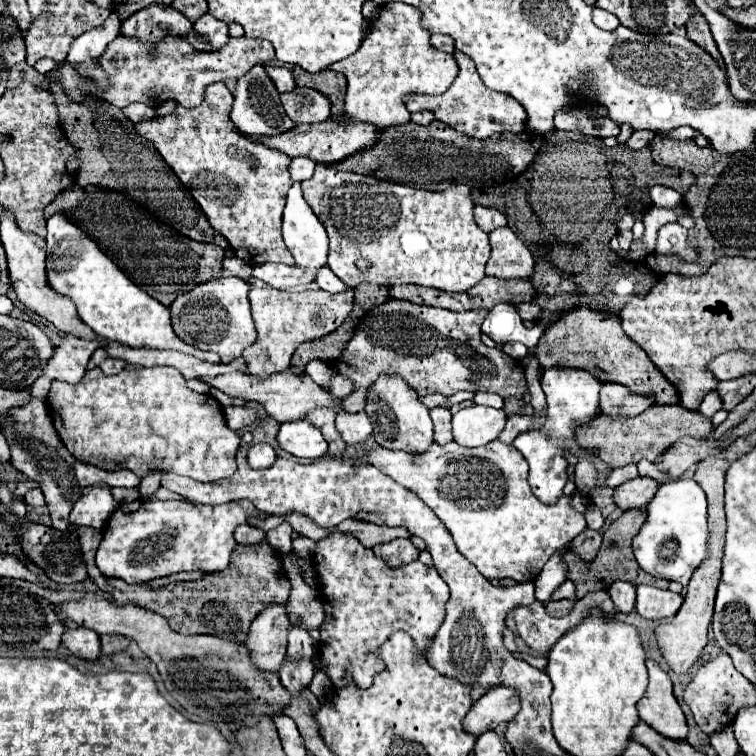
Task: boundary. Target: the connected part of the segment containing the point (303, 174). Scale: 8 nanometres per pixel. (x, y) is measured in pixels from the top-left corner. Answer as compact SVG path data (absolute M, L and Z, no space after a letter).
M294 157L290 175L294 181L306 181L314 175L314 167L316 167L316 163L310 157Z

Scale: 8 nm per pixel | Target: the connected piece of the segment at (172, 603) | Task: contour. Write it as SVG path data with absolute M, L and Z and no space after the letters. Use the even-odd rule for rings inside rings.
M74 527L80 533L80 545L86 559L86 569L98 589L110 593L120 605L144 607L162 615L170 627L182 635L220 635L230 641L244 643L250 623L258 617L258 613L272 603L286 603L290 597L290 581L280 565L280 555L276 549L268 545L268 541L260 541L256 545L236 545L230 557L230 565L224 571L210 573L198 581L182 581L170 583L158 589L148 585L128 585L120 579L104 577L94 565L94 553L100 543L100 531L92 531L90 527ZM282 569L282 571L280 571Z

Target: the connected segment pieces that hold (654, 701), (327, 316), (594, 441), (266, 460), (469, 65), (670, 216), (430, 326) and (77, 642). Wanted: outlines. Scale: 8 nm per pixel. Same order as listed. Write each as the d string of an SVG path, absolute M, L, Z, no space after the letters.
M646 661L650 683L644 697L638 701L640 719L650 725L656 733L672 739L672 741L686 741L688 725L686 717L672 695L672 681L668 673L660 669L656 661Z
M266 285L250 289L250 303L258 329L258 343L243 351L242 357L252 375L268 377L290 367L290 357L300 343L320 339L338 329L352 311L354 291L348 291L344 295L332 295L322 289L286 292Z
M652 405L644 413L630 417L630 419L612 419L608 415L598 415L598 419L592 419L586 427L580 427L576 431L576 441L582 449L594 449L596 455L608 463L610 467L624 467L628 463L638 463L642 459L648 459L652 463L658 463L660 455L672 447L682 437L694 437L694 439L708 439L714 431L714 425L710 417L704 417L698 411L688 411L682 405Z
M254 443L250 449L248 449L248 463L250 467L254 469L264 469L264 467L270 467L272 463L276 461L276 453L270 445L266 443Z
M456 51L456 61L460 67L460 73L454 79L454 83L450 85L450 89L438 97L428 97L422 93L404 95L404 99L406 99L404 105L408 107L408 111L414 113L414 111L422 111L422 109L430 109L438 121L444 121L450 127L454 127L456 131L472 135L472 137L488 137L488 135L498 133L498 131L524 133L526 131L526 119L528 119L524 107L512 95L488 89L482 83L474 63L468 57L460 55L460 51Z
M678 205L674 209L662 209L662 207L652 207L646 215L644 215L644 227L646 227L646 235L644 235L644 245L646 249L652 253L656 247L656 239L658 239L658 229L666 223L676 223L680 217L688 215L690 211L684 205Z
M398 299L378 305L358 323L354 339L336 361L338 373L356 383L356 391L342 403L344 411L362 411L366 405L366 391L380 375L398 375L416 393L420 391L420 395L442 393L450 397L458 391L488 391L502 399L522 399L526 393L522 363L496 347L486 347L480 341L480 325L486 315L488 309L454 313Z
M68 629L62 637L62 643L68 647L68 651L80 659L96 661L100 657L100 637L92 629Z

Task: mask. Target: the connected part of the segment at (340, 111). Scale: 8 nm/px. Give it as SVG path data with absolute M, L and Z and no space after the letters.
M294 67L292 71L294 81L298 87L312 87L326 95L332 105L332 117L330 119L340 119L344 115L344 95L346 95L346 79L342 73L336 71L320 71L316 75L300 71L300 67Z

